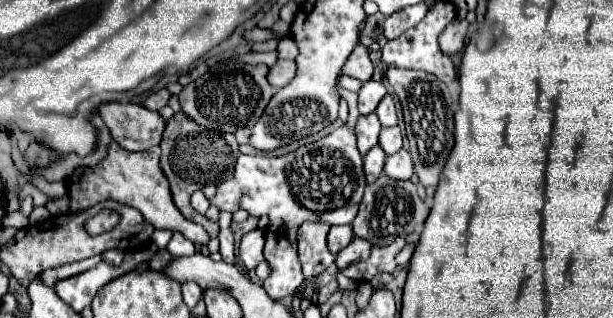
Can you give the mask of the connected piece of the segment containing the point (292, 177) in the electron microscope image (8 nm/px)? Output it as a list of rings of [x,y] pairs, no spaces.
[[[342,125],[340,129],[332,131],[328,137],[314,141],[310,145],[304,145],[292,153],[280,155],[280,157],[264,157],[264,155],[240,155],[236,161],[234,177],[220,183],[214,199],[210,201],[218,209],[224,211],[238,211],[244,209],[250,215],[268,215],[270,225],[266,229],[266,245],[264,245],[264,257],[270,265],[270,275],[264,279],[264,289],[272,299],[282,299],[286,295],[294,295],[298,285],[302,283],[302,269],[298,261],[296,251],[296,233],[298,227],[306,221],[322,221],[330,225],[348,225],[354,221],[358,213],[358,205],[362,201],[362,193],[366,187],[364,179],[364,167],[362,167],[362,155],[356,147],[356,135]]]

